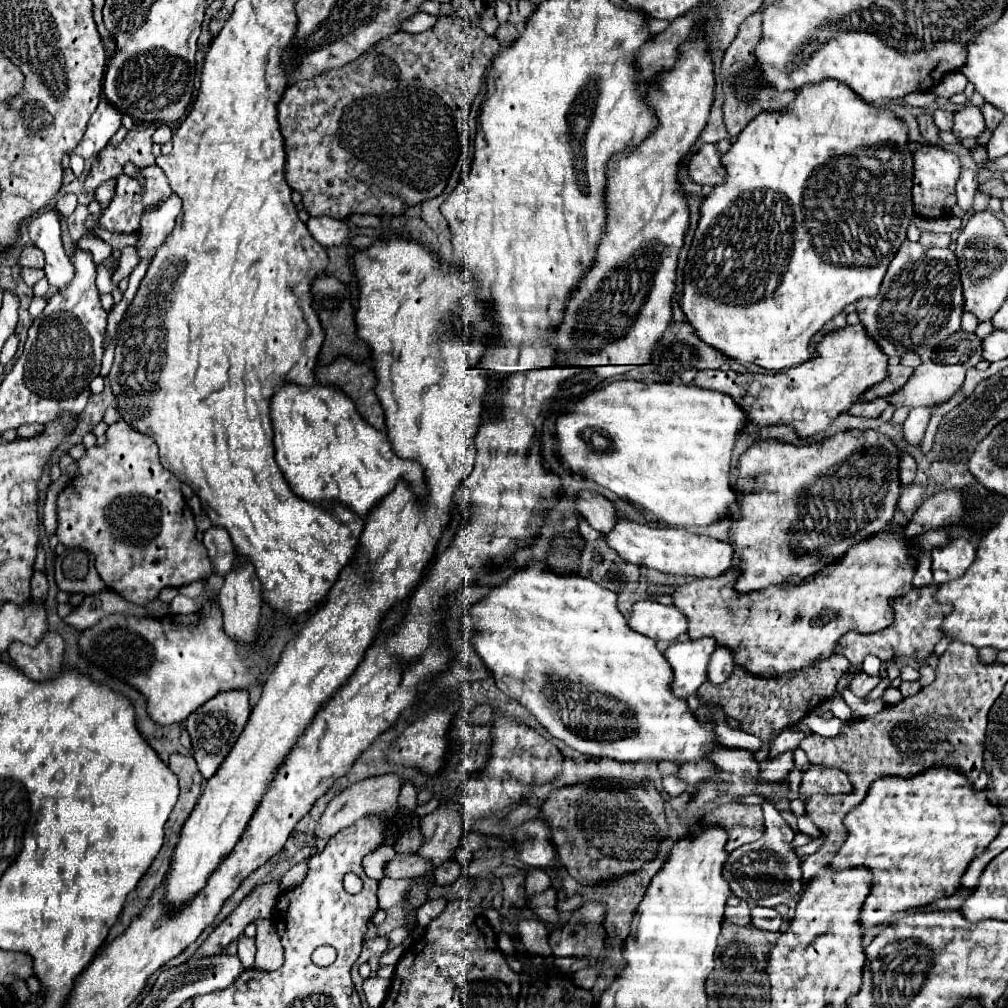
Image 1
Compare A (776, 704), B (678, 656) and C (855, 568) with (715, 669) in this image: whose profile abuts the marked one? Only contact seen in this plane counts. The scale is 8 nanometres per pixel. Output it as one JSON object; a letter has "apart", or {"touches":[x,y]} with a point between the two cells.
{"A":{"touches":[725,680]},"B":{"touches":[709,662]},"C":{"touches":[732,652]}}

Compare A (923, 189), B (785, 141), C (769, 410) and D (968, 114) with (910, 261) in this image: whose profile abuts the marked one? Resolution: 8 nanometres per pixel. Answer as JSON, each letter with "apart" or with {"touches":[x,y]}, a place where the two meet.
{"A":"apart","B":{"touches":[884,275]},"C":{"touches":[873,339]},"D":"apart"}

